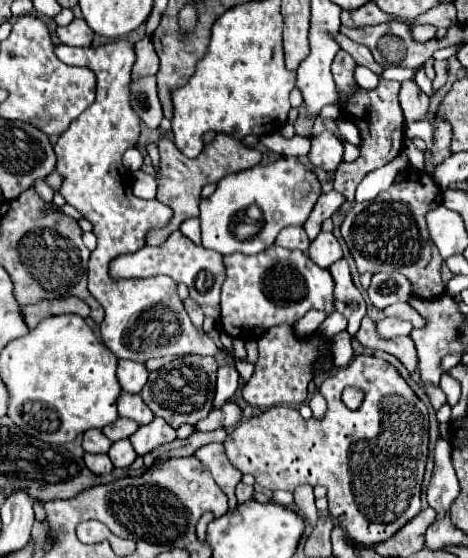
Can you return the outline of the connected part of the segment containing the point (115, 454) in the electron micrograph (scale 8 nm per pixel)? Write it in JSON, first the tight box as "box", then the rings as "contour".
{"box":[109,439,137,467],"contour":[[[129,439],[125,441],[115,441],[109,449],[109,459],[113,461],[115,467],[129,467],[135,459],[137,459],[137,453],[131,445]]]}

